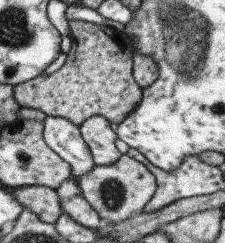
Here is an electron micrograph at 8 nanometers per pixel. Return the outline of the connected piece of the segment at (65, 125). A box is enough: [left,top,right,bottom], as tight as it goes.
[43,115,95,179]

